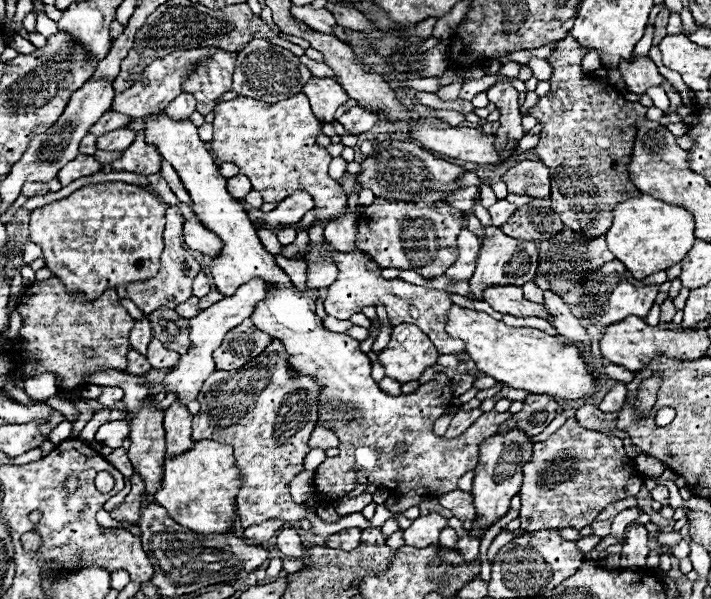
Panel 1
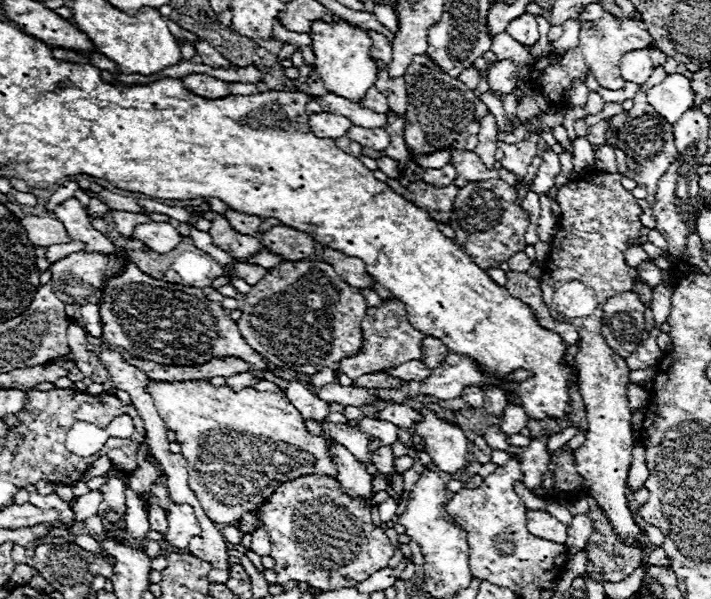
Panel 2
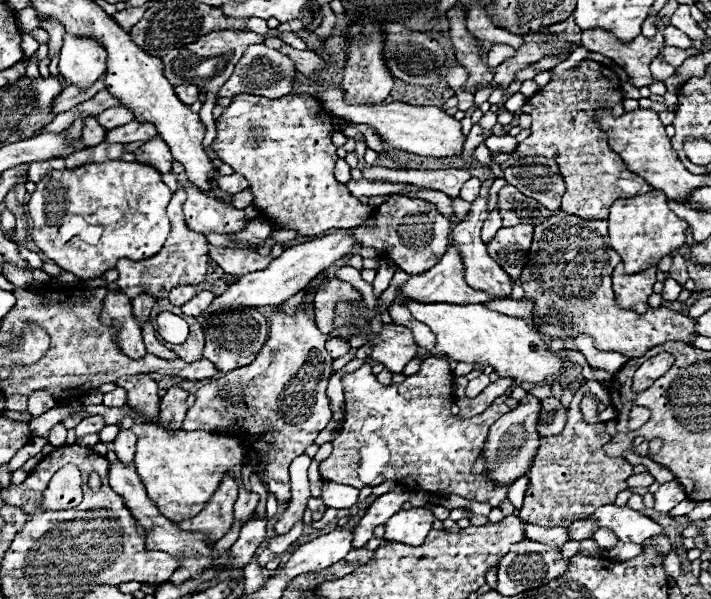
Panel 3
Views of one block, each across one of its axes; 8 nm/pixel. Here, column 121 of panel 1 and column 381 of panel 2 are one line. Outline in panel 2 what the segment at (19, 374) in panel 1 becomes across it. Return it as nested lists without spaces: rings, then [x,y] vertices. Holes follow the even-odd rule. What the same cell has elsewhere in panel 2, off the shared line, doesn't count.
[[[384,300],[382,306],[368,308],[368,312],[362,320],[362,332],[364,332],[364,342],[362,342],[360,352],[350,356],[350,358],[344,358],[342,362],[336,364],[336,368],[352,380],[356,380],[362,374],[372,374],[372,372],[386,370],[394,364],[404,364],[406,360],[420,360],[420,356],[422,356],[420,354],[420,344],[426,336],[422,332],[418,332],[408,322],[404,304],[400,300]],[[386,328],[390,328],[390,332],[386,332]],[[386,338],[392,338],[392,344]]]

